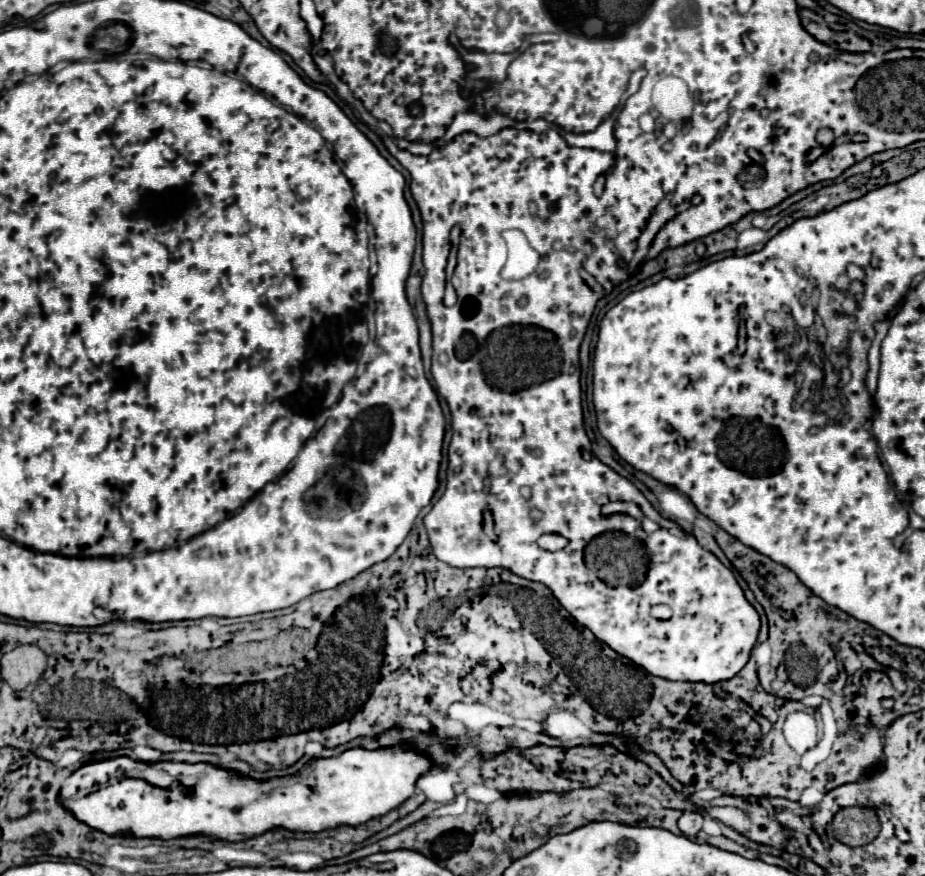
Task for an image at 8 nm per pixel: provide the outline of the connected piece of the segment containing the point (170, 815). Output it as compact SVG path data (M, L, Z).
M396 744L388 748L352 748L338 756L330 758L318 758L314 760L316 776L314 786L306 784L290 784L290 786L278 786L278 784L260 784L260 782L240 782L220 778L220 772L214 772L214 766L204 764L174 764L174 762L158 762L156 768L164 770L172 776L196 776L194 786L184 786L180 782L174 782L170 788L160 788L150 784L148 780L140 778L144 772L144 762L132 760L128 756L116 756L110 760L100 762L88 762L74 770L60 786L60 802L64 802L64 808L70 814L76 814L80 822L86 826L104 832L108 836L132 836L132 838L160 838L160 840L172 840L182 836L210 836L226 842L244 842L256 836L262 836L268 830L274 828L286 828L290 832L324 832L338 826L360 826L366 824L372 818L380 818L388 814L390 810L398 808L402 802L406 802L416 788L416 780L422 776L422 772L428 772L432 768L432 760L424 752L416 752L414 744Z

